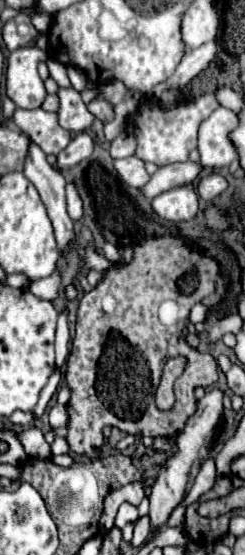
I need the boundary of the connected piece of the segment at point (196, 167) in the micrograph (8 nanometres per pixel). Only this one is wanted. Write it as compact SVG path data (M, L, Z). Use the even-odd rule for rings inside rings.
M193 161L171 163L165 167L159 167L159 171L155 175L151 175L151 181L141 191L145 193L145 197L153 199L163 191L193 183L201 175L201 171L203 171L201 163L193 163Z

